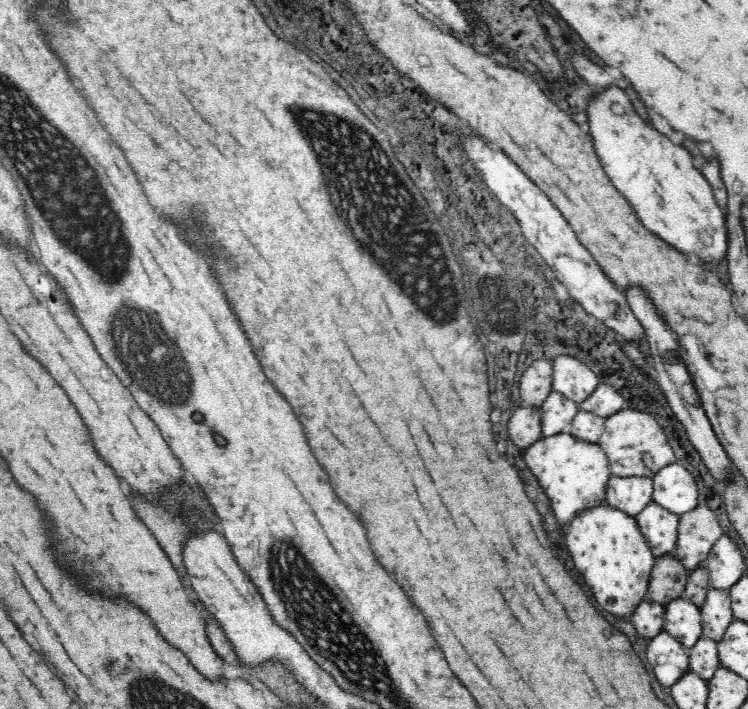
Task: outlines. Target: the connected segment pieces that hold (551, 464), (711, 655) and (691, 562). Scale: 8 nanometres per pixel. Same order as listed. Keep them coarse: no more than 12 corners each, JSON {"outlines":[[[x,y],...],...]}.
{"outlines":[[[566,431],[523,452],[562,526],[606,504],[600,445]],[[702,637],[689,649],[689,668],[710,680],[720,666],[717,643]],[[698,506],[679,517],[676,557],[702,568],[723,535],[714,512]]]}

